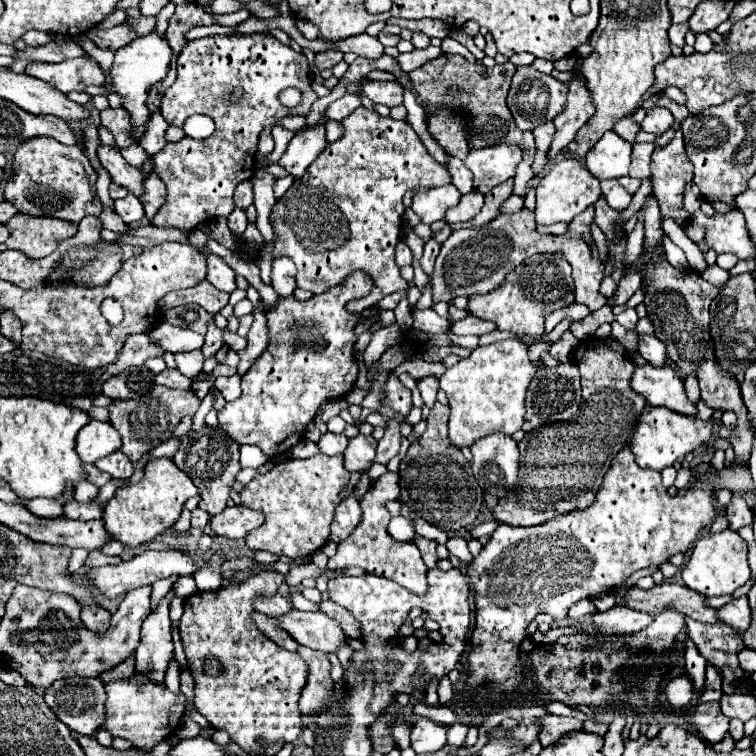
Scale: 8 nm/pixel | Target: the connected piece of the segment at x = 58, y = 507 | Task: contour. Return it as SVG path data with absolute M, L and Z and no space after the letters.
M62 497L62 501L50 501L50 499L32 499L30 503L24 501L24 507L28 507L34 515L38 517L60 517L64 505L70 501L72 497Z

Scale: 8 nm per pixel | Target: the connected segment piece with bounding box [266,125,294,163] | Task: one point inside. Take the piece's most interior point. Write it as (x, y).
(282, 137)

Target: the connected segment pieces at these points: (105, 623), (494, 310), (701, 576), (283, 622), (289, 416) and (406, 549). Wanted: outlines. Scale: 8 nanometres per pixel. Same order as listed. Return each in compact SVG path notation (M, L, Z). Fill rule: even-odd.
M84 605L80 617L84 627L96 635L104 635L110 627L110 613L100 605Z
M538 253L528 257L522 265L518 265L500 289L494 289L486 295L476 295L468 303L468 311L474 317L496 323L498 329L510 331L518 337L530 337L540 341L544 335L544 321L556 309L568 307L574 303L574 281L570 277L570 265L562 257L554 257L550 253Z
M732 529L714 533L714 535L706 533L702 539L696 541L690 561L682 569L682 579L684 579L686 587L690 587L706 597L720 597L720 595L734 593L734 589L742 587L750 579L748 543Z
M292 609L288 615L278 617L278 623L300 645L316 651L336 653L338 649L348 645L348 635L340 627L340 623L324 613L304 613Z
M356 271L340 285L308 301L280 297L278 305L266 313L270 345L242 377L242 395L218 413L220 427L234 441L256 445L268 457L276 457L304 439L306 425L318 415L322 403L346 395L356 383L358 365L352 351L356 343L354 325L360 315L350 315L344 305L370 291L368 273ZM322 343L328 343L328 347L322 349Z
M386 471L380 479L372 481L368 491L364 493L364 497L360 499L362 505L362 521L358 523L358 527L344 539L338 543L338 551L334 557L328 559L328 569L342 569L342 567L362 567L364 571L372 573L372 575L380 575L386 579L396 581L398 585L402 585L404 589L424 595L426 593L426 565L420 557L420 551L414 543L402 543L390 537L390 533L386 531L388 523L390 523L390 513L386 509L388 501L394 501L400 497L400 485L398 485L398 473L390 473Z

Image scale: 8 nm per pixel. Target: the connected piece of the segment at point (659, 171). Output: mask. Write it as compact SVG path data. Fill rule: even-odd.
M676 129L674 139L652 153L652 185L662 217L672 217L680 227L688 221L688 215L682 211L684 185L688 181L692 181L692 163L686 157L682 133Z

